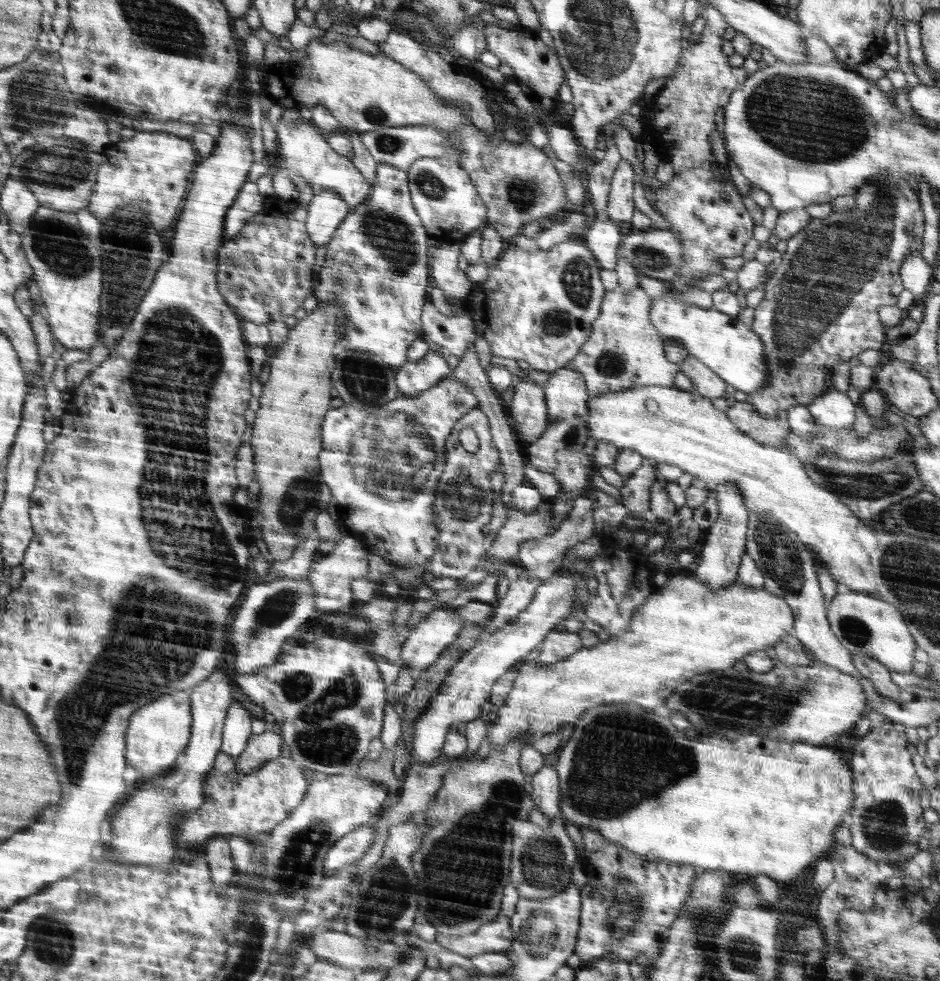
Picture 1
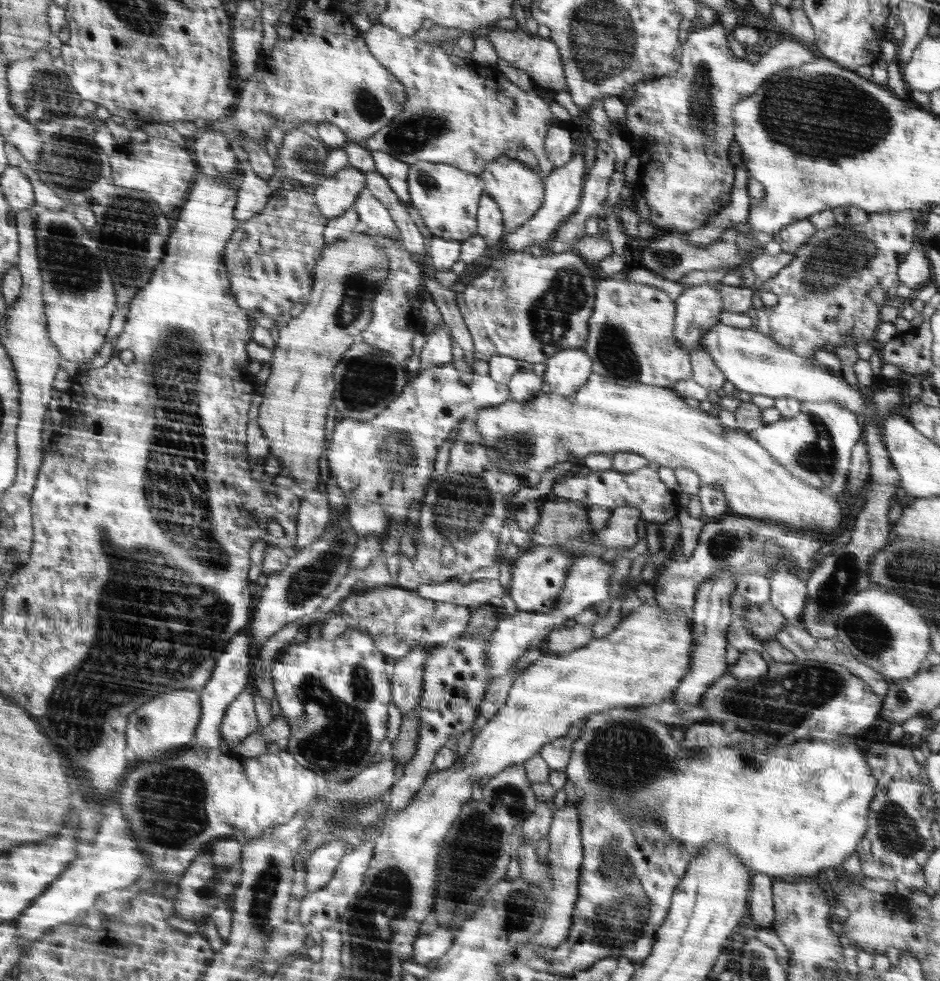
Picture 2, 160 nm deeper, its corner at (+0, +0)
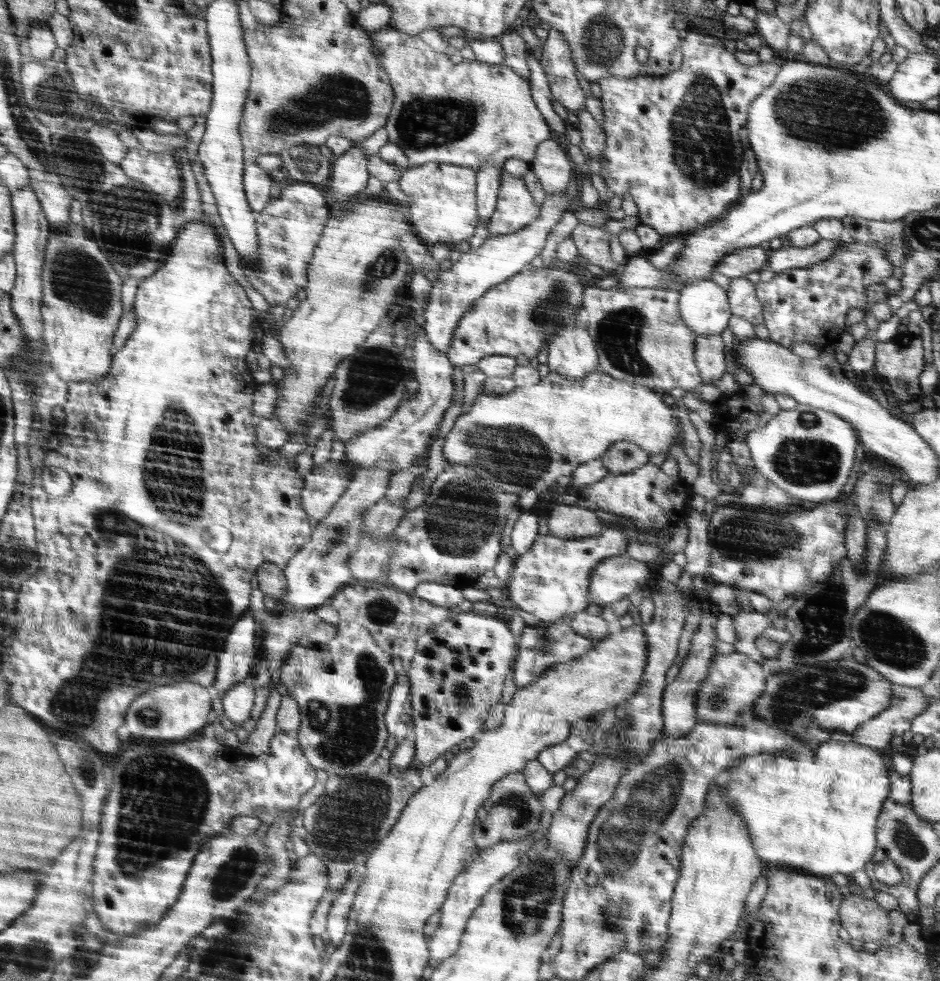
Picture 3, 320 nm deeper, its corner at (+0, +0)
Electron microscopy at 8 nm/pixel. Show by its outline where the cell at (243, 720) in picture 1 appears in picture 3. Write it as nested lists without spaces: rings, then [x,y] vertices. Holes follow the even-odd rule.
[[[244,678],[232,689],[226,691],[222,697],[224,715],[228,716],[234,724],[240,726],[250,719],[250,712],[255,705],[255,685],[253,678]]]

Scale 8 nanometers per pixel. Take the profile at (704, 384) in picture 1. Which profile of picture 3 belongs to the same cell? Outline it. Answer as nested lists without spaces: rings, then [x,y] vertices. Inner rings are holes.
[[[719,334],[697,336],[696,363],[701,377],[708,384],[726,372],[726,346]]]

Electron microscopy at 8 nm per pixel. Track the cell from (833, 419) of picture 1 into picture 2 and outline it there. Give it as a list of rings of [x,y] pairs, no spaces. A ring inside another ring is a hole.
[[[830,400],[828,402],[803,402],[801,412],[796,417],[781,418],[773,423],[766,423],[756,430],[748,431],[757,439],[770,455],[777,459],[790,474],[797,475],[802,482],[816,486],[826,494],[842,500],[846,474],[850,466],[852,446],[860,438],[858,416],[848,406]]]

